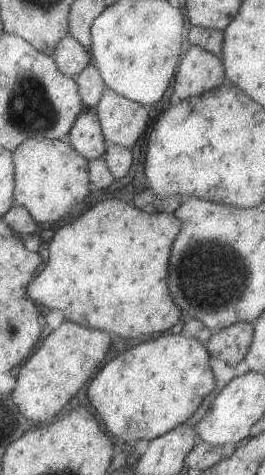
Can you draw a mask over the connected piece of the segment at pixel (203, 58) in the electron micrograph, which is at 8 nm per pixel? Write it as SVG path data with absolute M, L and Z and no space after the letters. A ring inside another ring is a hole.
M191 45L181 60L173 92L184 100L221 87L226 80L227 68L221 57Z

